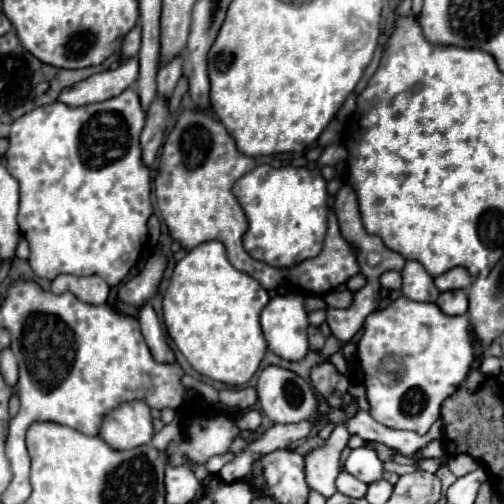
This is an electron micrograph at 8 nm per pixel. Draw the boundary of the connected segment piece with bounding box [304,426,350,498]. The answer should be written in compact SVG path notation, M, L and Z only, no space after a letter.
M334 426L332 434L320 448L312 448L304 454L304 474L310 488L318 490L322 496L332 496L336 489L336 478L340 474L340 452L348 444L348 430L344 426Z

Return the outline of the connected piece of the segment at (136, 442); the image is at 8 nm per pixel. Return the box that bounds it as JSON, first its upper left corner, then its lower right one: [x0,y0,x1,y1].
[100,402,154,450]

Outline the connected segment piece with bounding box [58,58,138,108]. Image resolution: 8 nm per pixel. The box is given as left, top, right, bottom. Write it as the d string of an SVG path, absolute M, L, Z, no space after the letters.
M130 58L128 62L120 64L116 70L92 74L90 78L62 90L58 102L72 108L104 102L130 88L136 82L136 78L138 78L138 58Z

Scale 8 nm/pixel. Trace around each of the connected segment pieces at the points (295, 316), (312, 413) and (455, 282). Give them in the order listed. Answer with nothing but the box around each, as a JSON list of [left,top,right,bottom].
[[260,294,308,360],[258,366,318,424],[434,266,472,292]]

